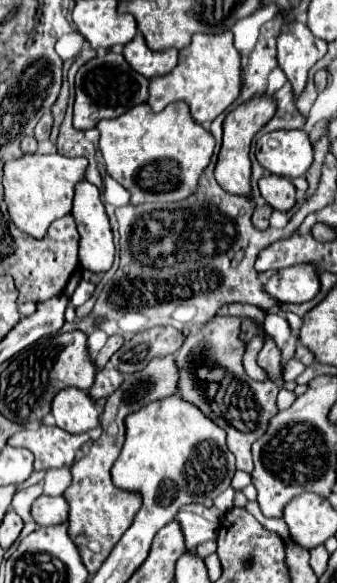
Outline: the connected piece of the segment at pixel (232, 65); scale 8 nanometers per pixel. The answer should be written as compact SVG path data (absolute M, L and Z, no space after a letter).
M223 31L215 35L195 33L191 45L179 51L177 67L149 83L149 105L153 111L163 111L173 101L185 101L191 107L191 117L197 123L213 121L223 113L241 91L241 55L233 45L233 33Z

